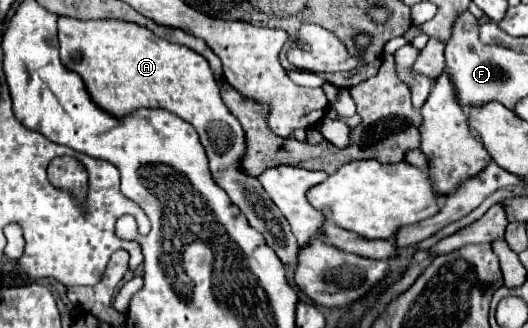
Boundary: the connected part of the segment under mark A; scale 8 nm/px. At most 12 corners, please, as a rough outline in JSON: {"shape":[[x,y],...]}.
{"shape":[[58,19],[60,61],[116,119],[188,121],[212,179],[284,265],[288,221],[242,175],[208,61],[146,27]]}

